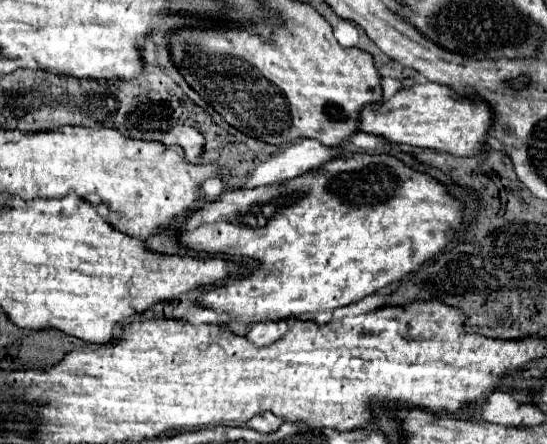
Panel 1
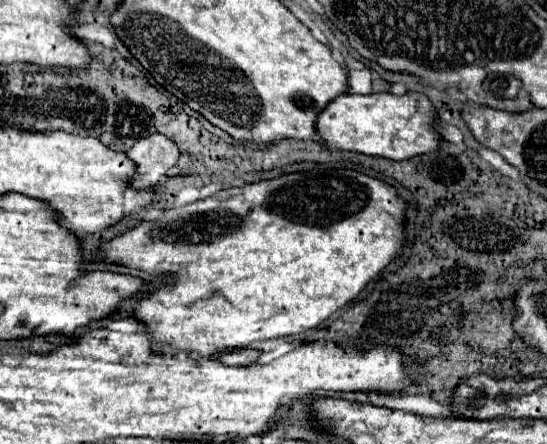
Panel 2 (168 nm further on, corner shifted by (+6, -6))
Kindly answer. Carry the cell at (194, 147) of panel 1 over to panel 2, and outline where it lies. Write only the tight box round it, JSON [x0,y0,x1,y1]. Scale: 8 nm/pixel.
[127,135,179,189]

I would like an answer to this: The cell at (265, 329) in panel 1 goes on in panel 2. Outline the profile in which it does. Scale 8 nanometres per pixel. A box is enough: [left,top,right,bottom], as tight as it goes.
[219,351,259,367]

